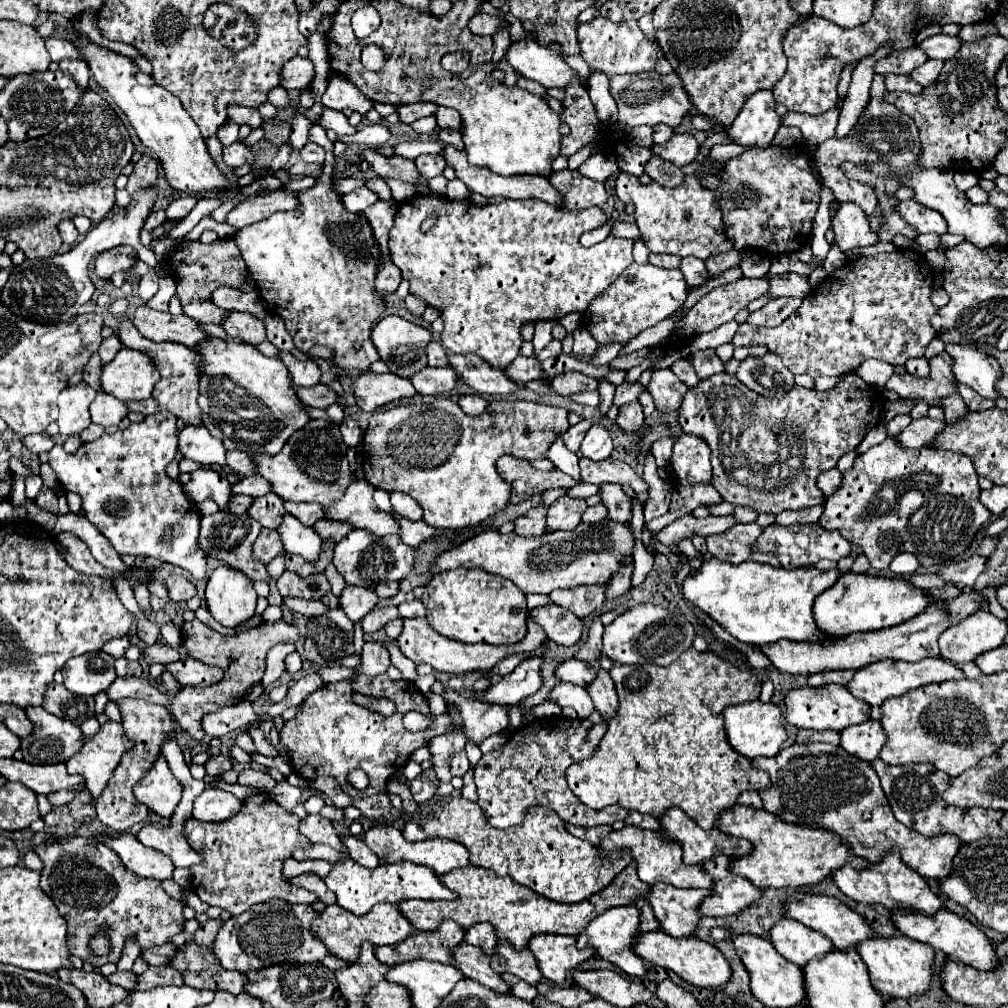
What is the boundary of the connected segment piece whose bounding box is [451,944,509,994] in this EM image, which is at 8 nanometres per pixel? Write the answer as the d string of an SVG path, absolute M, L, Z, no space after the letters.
M459 944L451 948L451 956L453 956L453 966L471 980L481 982L483 986L499 992L499 994L507 994L509 988L507 984L499 978L497 972L491 970L489 966L489 956L481 954L481 950L469 946L469 944Z

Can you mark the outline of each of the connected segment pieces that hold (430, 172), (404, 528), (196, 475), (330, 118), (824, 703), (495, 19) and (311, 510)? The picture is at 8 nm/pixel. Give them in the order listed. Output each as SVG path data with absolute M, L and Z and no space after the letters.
M421 154L415 160L415 164L419 168L419 174L423 174L427 178L435 178L435 176L443 174L443 170L445 170L445 158L437 156L437 154Z
M391 512L391 516L399 524L399 538L409 546L417 546L435 534L435 528L427 526L423 520L409 522L409 518L401 518L397 512Z
M199 468L199 470L191 472L191 480L183 486L183 492L193 504L201 504L203 500L211 498L219 504L221 510L231 500L227 474L225 472L213 472L209 468Z
M325 108L321 112L321 116L315 120L315 124L323 126L325 130L333 130L335 134L355 134L357 128L353 128L349 122L347 122L347 116L343 112L335 112L335 110L329 110Z
M825 684L821 688L795 688L785 696L785 720L795 728L811 728L811 730L837 730L841 732L847 726L861 724L869 718L869 704L853 698L849 690L841 684Z
M475 14L469 20L469 30L473 34L481 34L481 36L491 36L497 32L497 28L503 26L503 20L499 16L489 16L489 14Z
M285 502L285 510L293 514L301 524L313 526L317 520L323 518L323 506L317 504L295 504L295 502Z

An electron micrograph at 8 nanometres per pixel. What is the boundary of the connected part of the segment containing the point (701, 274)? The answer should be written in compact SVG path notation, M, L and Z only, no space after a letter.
M681 258L681 272L685 276L685 282L689 286L701 286L703 282L707 282L707 270L705 270L705 262L699 258Z

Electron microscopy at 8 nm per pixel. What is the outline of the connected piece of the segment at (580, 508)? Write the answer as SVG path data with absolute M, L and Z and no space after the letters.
M561 496L549 506L547 526L551 532L555 530L573 530L581 522L581 514L587 510L587 502L583 498Z

